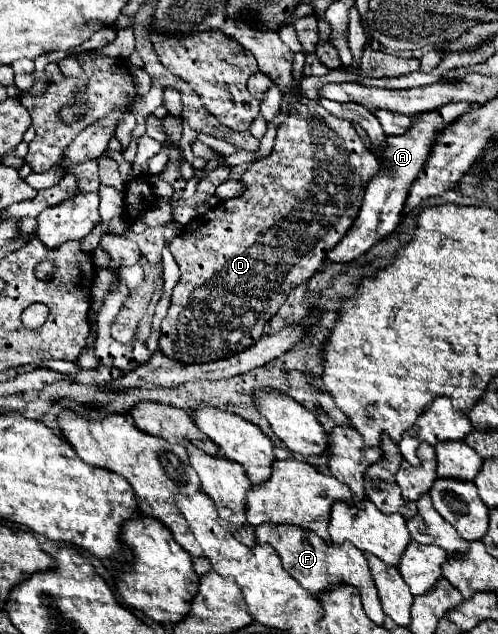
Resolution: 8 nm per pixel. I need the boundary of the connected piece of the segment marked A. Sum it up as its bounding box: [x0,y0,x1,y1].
[327,101,473,261]

